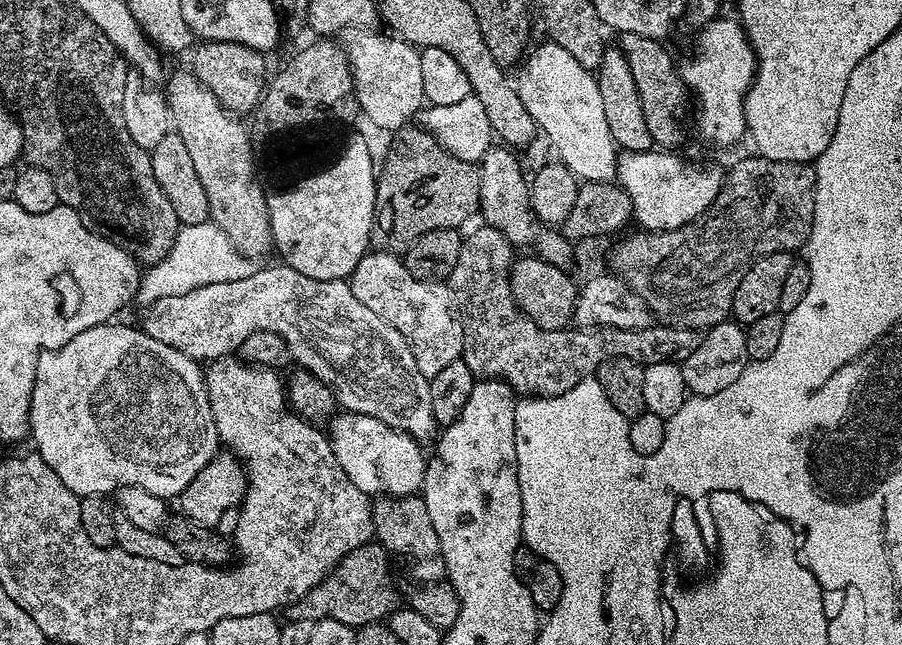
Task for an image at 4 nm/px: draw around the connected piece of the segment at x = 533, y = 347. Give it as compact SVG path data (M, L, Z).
M479 227L461 239L458 263L446 281L452 291L456 314L462 322L462 358L466 366L470 366L473 376L504 380L513 392L524 398L557 396L589 379L609 356L630 358L645 366L683 365L684 360L698 350L701 333L697 329L675 328L663 322L638 330L542 330L542 326L535 324L512 297L508 272L514 259L513 245L497 228Z

